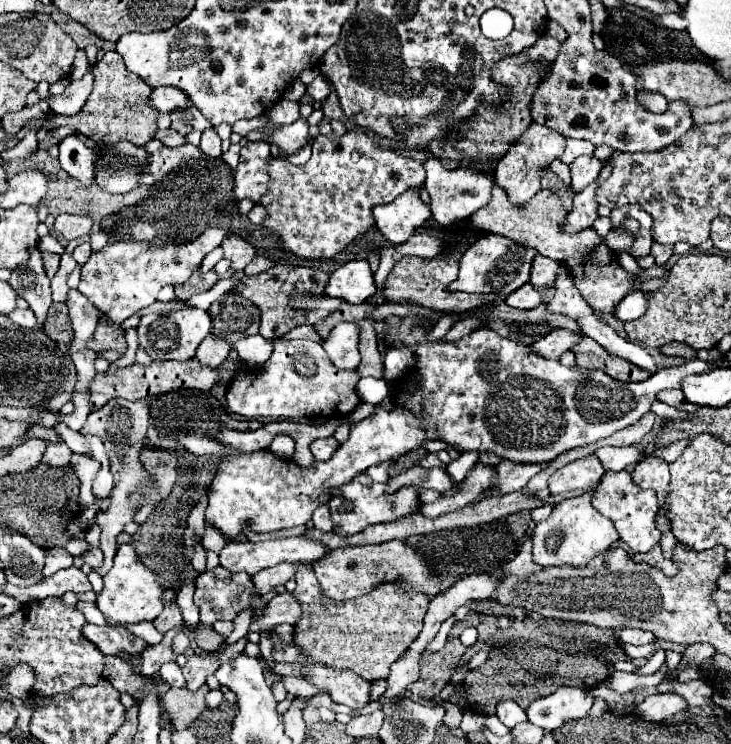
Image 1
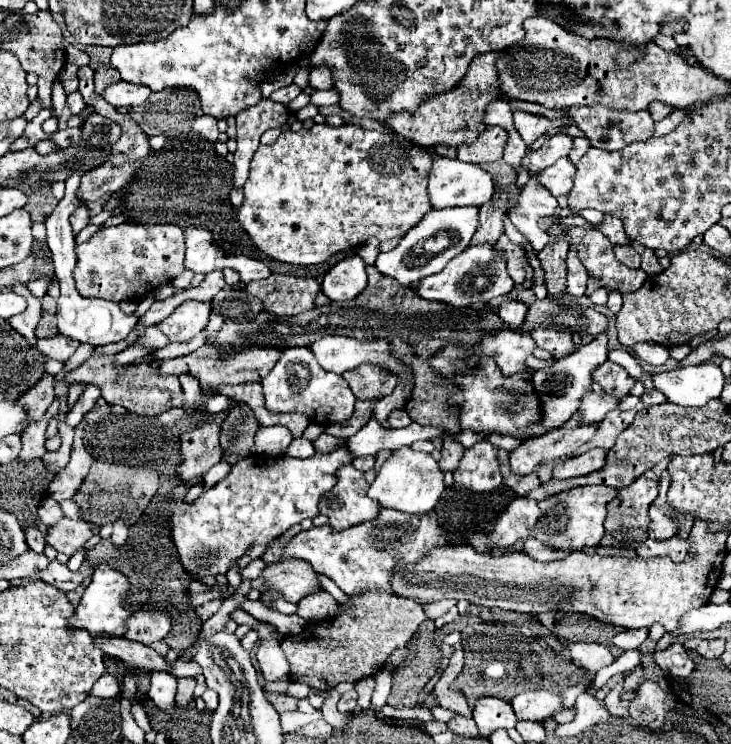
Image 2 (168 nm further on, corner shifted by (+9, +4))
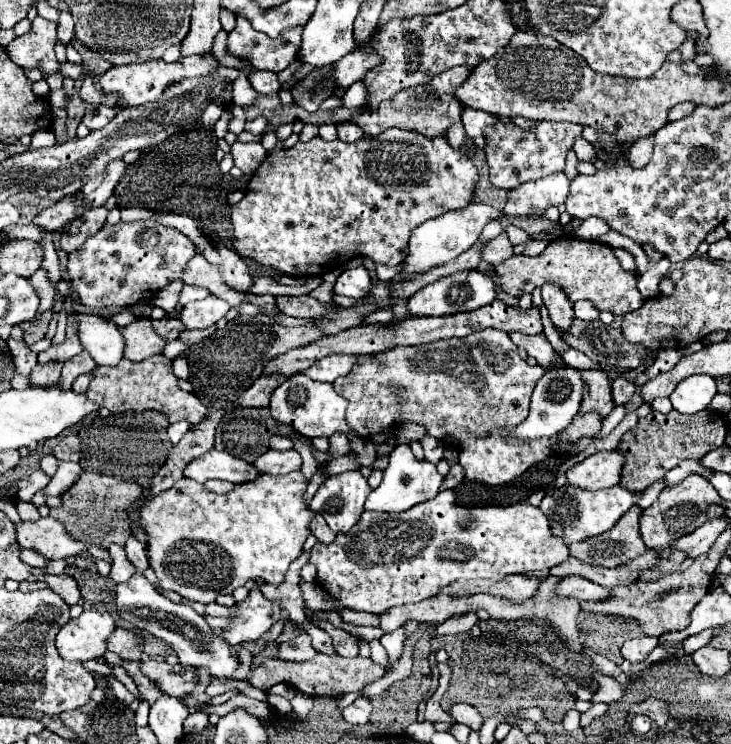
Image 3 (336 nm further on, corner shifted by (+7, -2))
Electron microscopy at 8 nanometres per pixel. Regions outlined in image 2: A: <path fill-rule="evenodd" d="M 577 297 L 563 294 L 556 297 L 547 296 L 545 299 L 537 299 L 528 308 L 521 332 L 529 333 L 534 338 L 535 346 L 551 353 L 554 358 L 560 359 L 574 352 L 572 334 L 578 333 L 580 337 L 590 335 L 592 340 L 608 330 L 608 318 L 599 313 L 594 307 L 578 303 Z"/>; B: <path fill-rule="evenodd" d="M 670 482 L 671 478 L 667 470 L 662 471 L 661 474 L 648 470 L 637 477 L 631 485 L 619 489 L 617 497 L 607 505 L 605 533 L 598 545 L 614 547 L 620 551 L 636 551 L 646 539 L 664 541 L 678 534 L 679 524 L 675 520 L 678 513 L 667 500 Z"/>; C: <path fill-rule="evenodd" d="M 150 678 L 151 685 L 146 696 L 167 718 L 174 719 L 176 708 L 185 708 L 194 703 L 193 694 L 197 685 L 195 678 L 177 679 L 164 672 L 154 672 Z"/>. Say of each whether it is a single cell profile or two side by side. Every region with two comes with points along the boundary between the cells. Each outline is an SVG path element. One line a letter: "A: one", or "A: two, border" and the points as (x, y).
A: two, border (527, 332), (531, 328), (545, 327), (567, 331), (571, 334)
B: two, border (659, 474), (658, 492), (647, 509), (649, 517), (647, 535), (649, 537)
C: two, border (177, 679), (174, 695), (177, 707)

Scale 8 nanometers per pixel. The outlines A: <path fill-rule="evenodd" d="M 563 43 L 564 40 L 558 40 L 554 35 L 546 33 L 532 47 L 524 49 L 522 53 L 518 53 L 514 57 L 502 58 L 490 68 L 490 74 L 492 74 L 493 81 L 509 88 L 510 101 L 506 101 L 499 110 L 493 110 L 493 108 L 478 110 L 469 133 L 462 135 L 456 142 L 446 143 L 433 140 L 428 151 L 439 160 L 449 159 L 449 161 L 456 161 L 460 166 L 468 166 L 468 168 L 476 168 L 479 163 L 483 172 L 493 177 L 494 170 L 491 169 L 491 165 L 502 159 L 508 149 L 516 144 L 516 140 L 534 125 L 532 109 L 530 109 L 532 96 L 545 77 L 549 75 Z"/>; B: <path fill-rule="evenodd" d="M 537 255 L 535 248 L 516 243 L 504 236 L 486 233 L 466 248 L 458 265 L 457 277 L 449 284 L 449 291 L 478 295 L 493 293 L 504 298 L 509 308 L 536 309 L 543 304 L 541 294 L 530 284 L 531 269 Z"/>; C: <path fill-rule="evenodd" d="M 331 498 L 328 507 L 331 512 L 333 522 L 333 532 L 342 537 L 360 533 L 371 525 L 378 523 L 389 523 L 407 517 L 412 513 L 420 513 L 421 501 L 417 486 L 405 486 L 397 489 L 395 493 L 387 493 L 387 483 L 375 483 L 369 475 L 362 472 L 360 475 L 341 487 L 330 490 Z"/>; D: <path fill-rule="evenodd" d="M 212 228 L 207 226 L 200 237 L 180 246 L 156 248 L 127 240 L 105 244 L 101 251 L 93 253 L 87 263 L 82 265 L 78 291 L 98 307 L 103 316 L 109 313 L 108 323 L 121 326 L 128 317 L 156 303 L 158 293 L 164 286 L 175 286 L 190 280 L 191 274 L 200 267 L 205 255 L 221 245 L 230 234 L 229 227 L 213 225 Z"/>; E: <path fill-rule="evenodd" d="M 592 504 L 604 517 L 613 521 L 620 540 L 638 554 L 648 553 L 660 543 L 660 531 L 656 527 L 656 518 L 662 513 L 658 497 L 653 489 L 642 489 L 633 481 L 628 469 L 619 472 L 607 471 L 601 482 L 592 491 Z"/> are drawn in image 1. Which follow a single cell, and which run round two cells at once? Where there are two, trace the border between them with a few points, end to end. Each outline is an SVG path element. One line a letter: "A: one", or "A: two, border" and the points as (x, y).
A: one
B: two, border (529, 282), (527, 281), (504, 298)
C: one
D: one
E: one

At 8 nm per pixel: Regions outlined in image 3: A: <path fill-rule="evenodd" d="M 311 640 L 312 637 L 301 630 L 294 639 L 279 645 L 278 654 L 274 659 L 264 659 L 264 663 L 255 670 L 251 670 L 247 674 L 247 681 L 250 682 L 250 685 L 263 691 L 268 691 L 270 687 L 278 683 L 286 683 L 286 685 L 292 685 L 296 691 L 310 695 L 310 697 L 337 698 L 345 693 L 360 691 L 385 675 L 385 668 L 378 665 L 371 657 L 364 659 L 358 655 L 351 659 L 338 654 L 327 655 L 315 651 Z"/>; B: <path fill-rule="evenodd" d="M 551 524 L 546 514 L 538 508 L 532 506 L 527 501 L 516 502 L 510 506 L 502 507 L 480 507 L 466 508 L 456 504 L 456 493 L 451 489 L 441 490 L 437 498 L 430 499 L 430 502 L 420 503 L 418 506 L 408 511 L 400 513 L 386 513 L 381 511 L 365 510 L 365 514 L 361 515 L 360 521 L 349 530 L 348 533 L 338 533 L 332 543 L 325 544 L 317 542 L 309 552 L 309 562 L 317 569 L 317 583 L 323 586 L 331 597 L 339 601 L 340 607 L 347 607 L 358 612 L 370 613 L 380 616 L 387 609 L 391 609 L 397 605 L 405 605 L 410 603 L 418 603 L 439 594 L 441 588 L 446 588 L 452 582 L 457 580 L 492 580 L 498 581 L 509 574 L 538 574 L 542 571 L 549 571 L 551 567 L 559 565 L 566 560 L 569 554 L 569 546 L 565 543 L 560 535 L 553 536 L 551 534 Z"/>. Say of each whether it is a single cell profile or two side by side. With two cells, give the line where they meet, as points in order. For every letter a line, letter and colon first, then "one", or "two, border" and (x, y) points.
A: two, border (317, 651), (312, 658), (305, 660), (275, 658)
B: one

